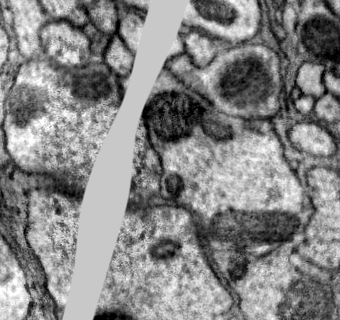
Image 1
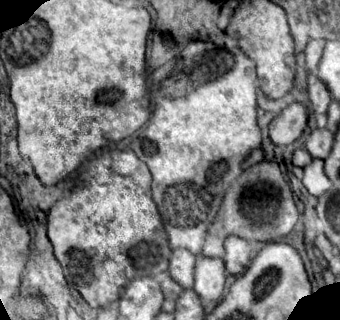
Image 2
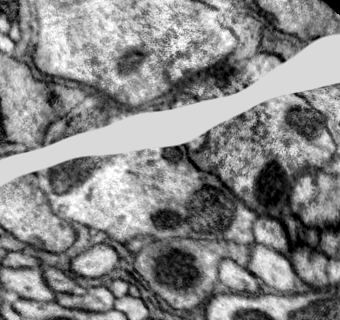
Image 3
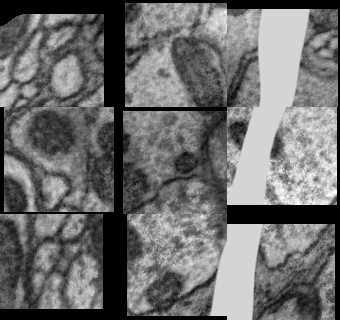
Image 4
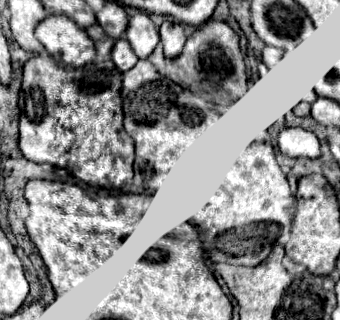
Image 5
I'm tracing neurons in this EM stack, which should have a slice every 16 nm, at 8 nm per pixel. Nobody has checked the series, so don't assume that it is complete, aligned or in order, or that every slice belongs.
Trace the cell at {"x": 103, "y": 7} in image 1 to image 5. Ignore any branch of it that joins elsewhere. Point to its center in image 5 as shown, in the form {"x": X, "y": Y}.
{"x": 113, "y": 19}

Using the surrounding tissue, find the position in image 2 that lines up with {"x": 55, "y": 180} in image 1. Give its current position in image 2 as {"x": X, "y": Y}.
{"x": 74, "y": 183}

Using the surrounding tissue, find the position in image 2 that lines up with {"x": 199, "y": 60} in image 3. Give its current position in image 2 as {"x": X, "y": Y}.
{"x": 73, "y": 155}

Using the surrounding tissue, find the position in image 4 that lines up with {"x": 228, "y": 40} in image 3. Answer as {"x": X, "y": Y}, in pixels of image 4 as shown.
{"x": 274, "y": 258}

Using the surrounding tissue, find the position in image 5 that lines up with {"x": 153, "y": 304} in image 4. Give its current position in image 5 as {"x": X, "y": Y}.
{"x": 26, "y": 88}

